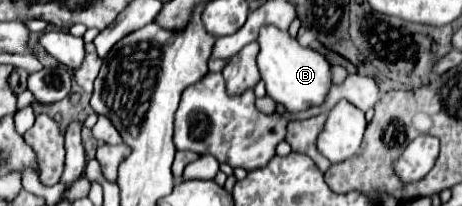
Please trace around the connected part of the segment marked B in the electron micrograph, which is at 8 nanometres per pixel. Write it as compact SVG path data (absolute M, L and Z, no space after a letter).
M265 25L259 29L259 55L257 55L257 67L261 73L261 79L267 87L267 95L273 101L279 101L285 105L289 113L299 113L309 107L317 107L325 101L325 95L331 87L331 73L329 63L323 55L309 47L301 47L297 39L293 39L287 31L281 31L273 25Z

